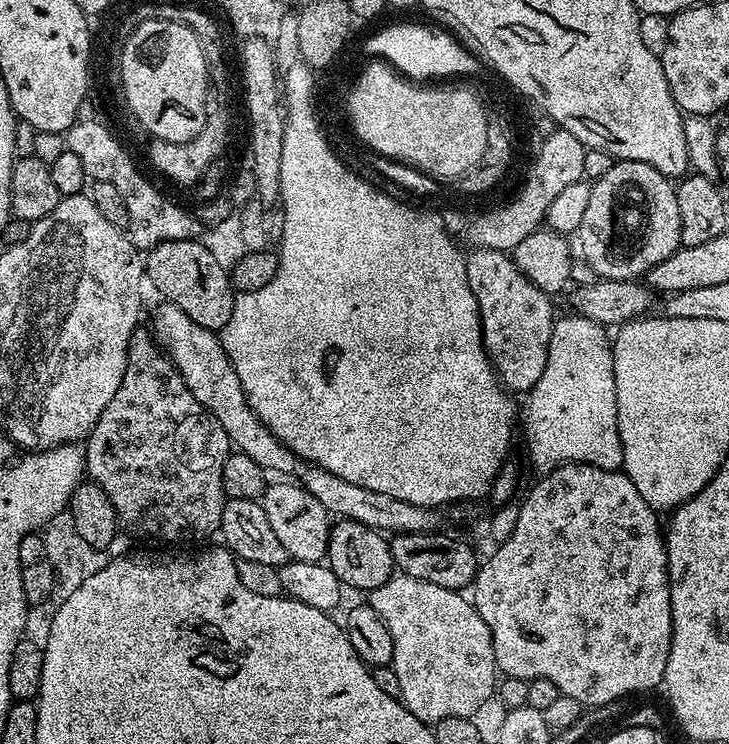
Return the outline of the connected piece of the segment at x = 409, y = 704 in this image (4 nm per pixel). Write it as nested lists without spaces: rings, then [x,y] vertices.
[[[396,574],[382,586],[374,589],[373,592],[367,593],[366,602],[374,610],[378,610],[382,622],[386,622],[386,630],[390,630],[390,638],[394,638],[394,658],[390,667],[394,670],[394,674],[398,674],[398,687],[402,689],[402,694],[398,699],[405,708],[410,710],[410,714],[414,714],[414,718],[418,718],[422,723],[429,726],[435,726],[442,718],[454,718],[455,716],[472,718],[477,715],[475,712],[491,696],[493,699],[494,693],[498,688],[498,669],[496,667],[496,659],[494,658],[494,642],[492,641],[492,635],[486,626],[486,622],[482,622],[476,605],[472,603],[467,595],[455,592],[454,590],[446,590],[442,586],[434,586],[434,582],[422,582],[418,578]]]

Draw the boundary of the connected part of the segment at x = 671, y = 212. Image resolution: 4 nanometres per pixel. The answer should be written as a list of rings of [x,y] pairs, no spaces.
[[[617,160],[616,165],[606,174],[602,174],[602,178],[595,181],[591,187],[590,202],[587,203],[586,214],[583,215],[578,231],[578,252],[600,278],[636,280],[647,277],[650,269],[658,266],[658,262],[666,262],[666,258],[670,258],[670,254],[674,254],[676,249],[681,247],[676,184],[669,177],[654,170],[654,166],[646,162]]]

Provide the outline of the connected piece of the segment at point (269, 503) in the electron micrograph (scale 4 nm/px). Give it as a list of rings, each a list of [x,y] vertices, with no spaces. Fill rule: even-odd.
[[[278,480],[269,483],[264,491],[262,503],[266,510],[266,518],[278,542],[286,549],[286,554],[293,560],[302,562],[321,562],[328,554],[328,539],[332,533],[333,517],[328,515],[326,506],[310,494],[299,482]]]

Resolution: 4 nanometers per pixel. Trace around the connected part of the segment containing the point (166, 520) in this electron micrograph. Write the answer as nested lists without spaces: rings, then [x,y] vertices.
[[[144,326],[137,327],[136,333],[130,338],[128,365],[126,366],[126,374],[122,374],[122,386],[118,386],[114,398],[110,398],[106,410],[102,410],[98,422],[86,438],[86,447],[84,448],[87,475],[90,477],[91,483],[106,490],[106,498],[110,498],[110,502],[114,506],[117,521],[123,527],[125,524],[134,535],[145,536],[148,540],[165,540],[166,543],[172,544],[179,536],[184,540],[206,539],[211,532],[215,533],[220,526],[222,510],[226,503],[224,487],[222,486],[222,466],[229,454],[228,435],[226,430],[222,430],[222,422],[218,422],[218,418],[214,418],[214,414],[210,414],[210,410],[206,410],[206,406],[202,406],[202,402],[198,402],[198,398],[194,398],[194,394],[190,394],[186,382],[182,382],[182,374],[178,374],[171,358],[168,357],[168,353],[156,343],[150,335],[149,329]]]

